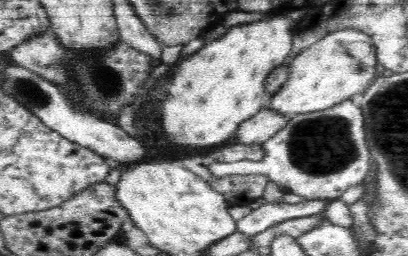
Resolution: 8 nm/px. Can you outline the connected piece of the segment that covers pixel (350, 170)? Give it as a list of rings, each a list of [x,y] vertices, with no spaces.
[[[350,99],[335,106],[324,108],[320,111],[299,113],[290,116],[288,124],[279,130],[275,136],[262,142],[263,158],[261,160],[240,160],[237,162],[213,162],[209,170],[213,176],[225,178],[235,174],[265,175],[269,180],[277,183],[283,193],[301,196],[309,201],[321,199],[339,199],[342,194],[355,184],[362,184],[372,154],[366,142],[365,118],[359,106]]]

